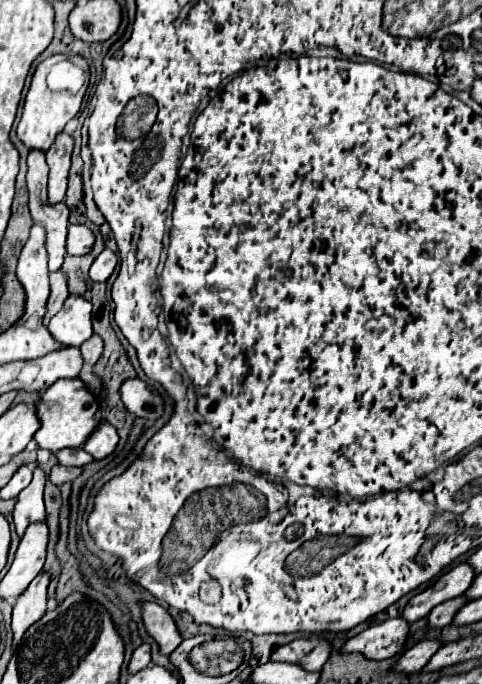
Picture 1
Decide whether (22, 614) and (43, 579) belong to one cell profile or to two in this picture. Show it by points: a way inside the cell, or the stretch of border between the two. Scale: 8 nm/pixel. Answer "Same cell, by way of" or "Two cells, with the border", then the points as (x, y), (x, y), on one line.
Same cell, by way of (22, 611), (34, 597)

